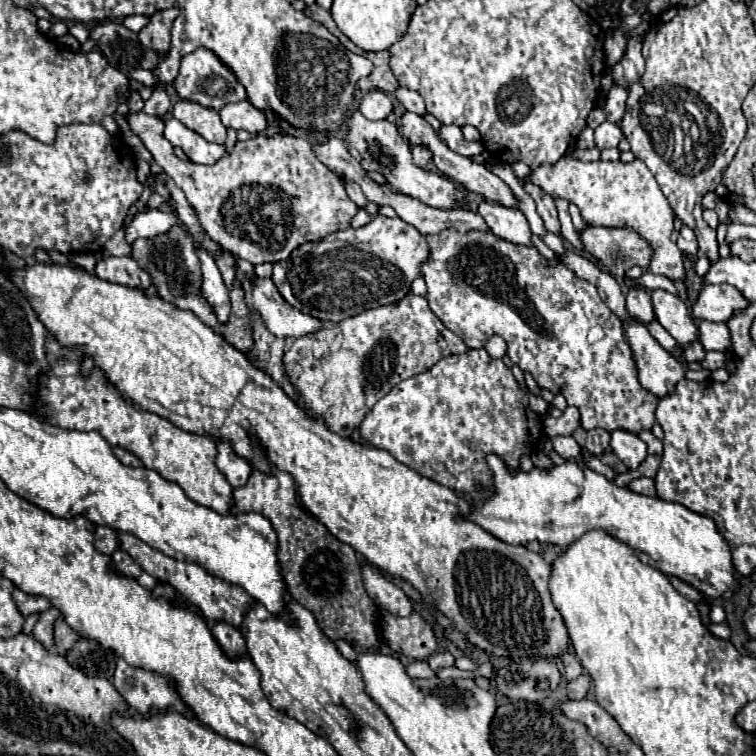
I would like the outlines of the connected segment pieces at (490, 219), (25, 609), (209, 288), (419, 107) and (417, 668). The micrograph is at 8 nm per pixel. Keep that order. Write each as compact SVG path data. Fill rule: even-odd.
M480 201L478 213L484 217L496 237L518 245L532 245L532 231L522 211L506 209L504 205L494 205L490 201Z
M18 587L14 589L12 597L14 597L14 601L16 601L16 605L18 605L18 609L20 609L20 613L22 613L24 617L28 617L28 615L32 615L32 613L44 613L46 609L50 609L50 601L48 601L46 597L28 595L28 593L24 593L24 591L18 589Z
M200 249L198 257L200 257L200 263L202 263L202 275L204 275L202 295L214 307L214 311L218 315L218 321L228 321L228 315L230 315L230 297L228 297L228 289L224 285L224 279L218 273L218 267L216 267L216 263L210 257L208 251Z
M400 87L398 91L396 91L396 99L408 109L408 111L414 111L414 113L418 113L418 115L426 115L426 107L424 107L424 101L422 101L422 97L416 93L416 91L410 91L410 89L406 89L406 87Z
M412 661L412 663L408 663L406 671L410 677L434 677L436 675L426 661Z

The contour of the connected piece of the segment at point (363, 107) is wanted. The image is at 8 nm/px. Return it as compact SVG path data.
M372 89L360 101L360 111L366 119L372 119L372 121L386 119L392 113L392 101L384 91Z

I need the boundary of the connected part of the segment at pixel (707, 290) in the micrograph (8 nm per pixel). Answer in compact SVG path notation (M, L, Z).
M706 285L696 303L694 303L694 317L696 319L706 319L714 323L726 323L736 311L744 311L750 305L738 289L732 285Z

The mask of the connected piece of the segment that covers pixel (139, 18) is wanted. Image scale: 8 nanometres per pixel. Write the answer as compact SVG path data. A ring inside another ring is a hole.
M128 15L124 19L124 27L128 27L134 33L138 33L146 23L148 23L148 17L146 15Z

